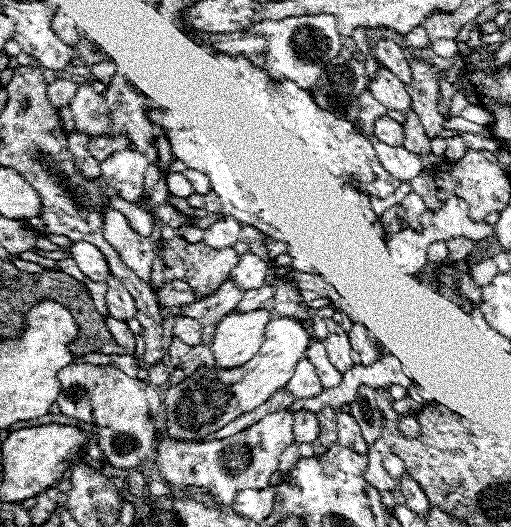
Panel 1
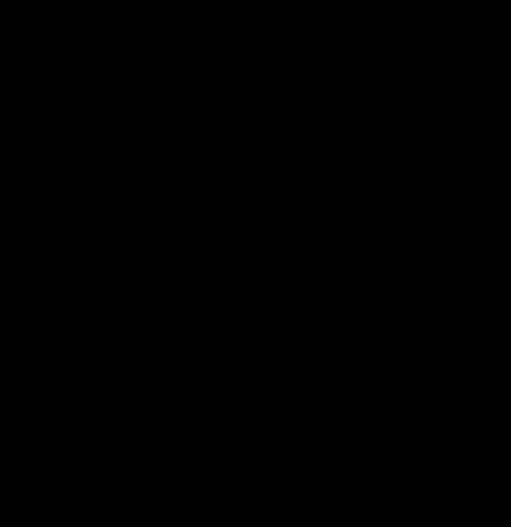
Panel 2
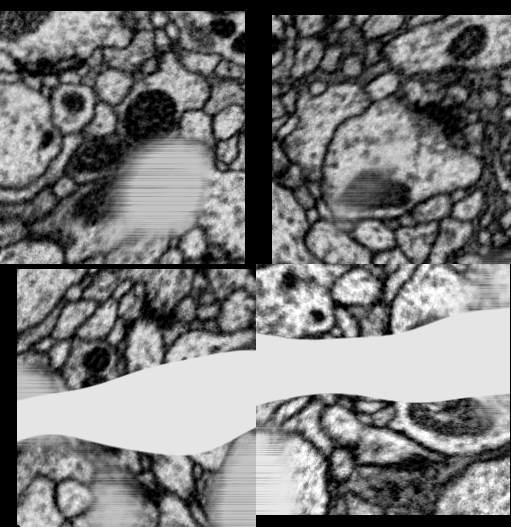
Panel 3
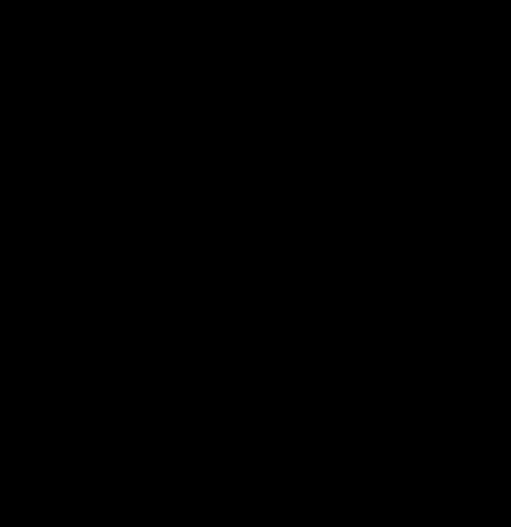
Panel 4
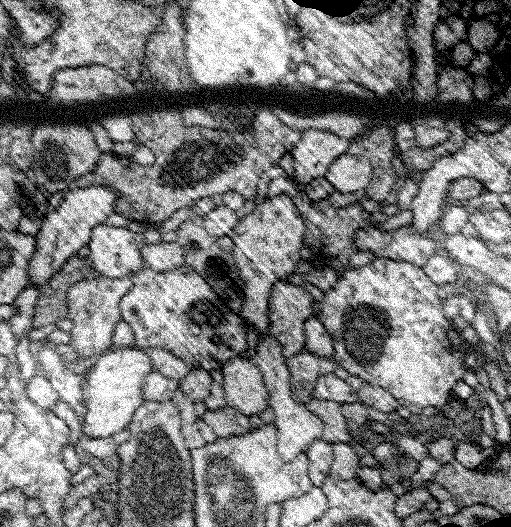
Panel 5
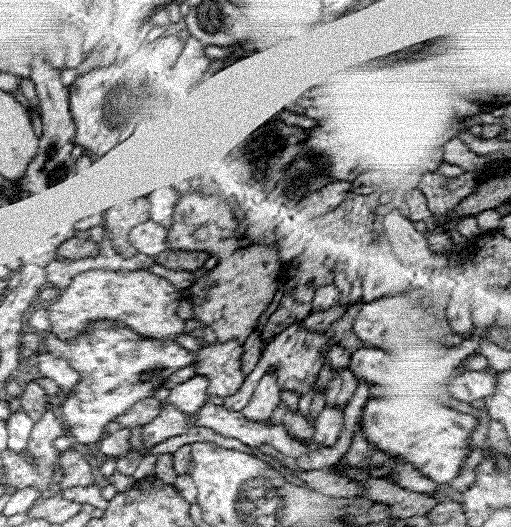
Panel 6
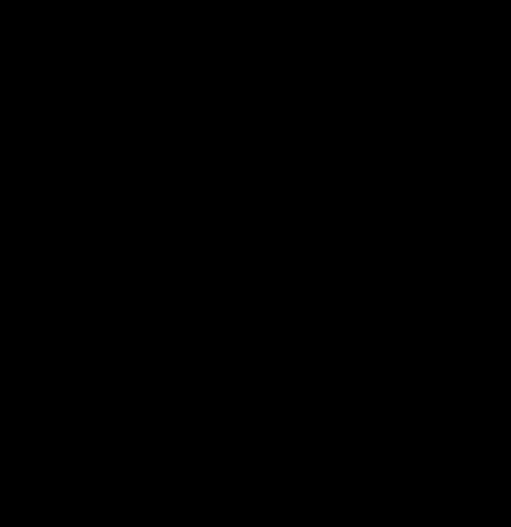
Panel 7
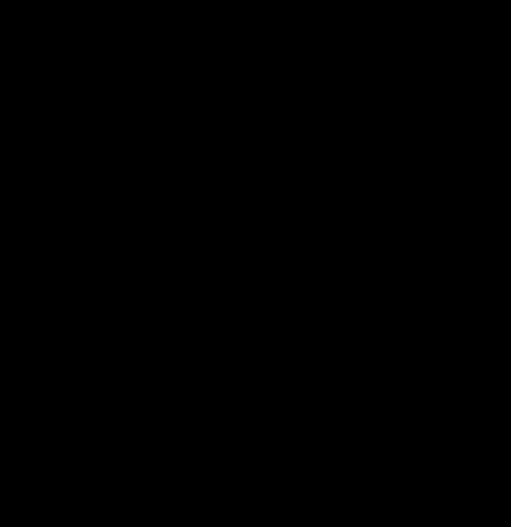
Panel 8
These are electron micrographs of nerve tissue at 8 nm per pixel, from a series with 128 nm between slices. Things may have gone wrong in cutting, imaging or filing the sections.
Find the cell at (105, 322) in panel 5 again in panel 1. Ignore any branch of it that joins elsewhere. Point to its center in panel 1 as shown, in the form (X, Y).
(121, 303)

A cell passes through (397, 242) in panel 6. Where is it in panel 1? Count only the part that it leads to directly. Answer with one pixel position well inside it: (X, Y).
(127, 170)

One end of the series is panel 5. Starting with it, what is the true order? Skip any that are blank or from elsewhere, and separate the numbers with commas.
5, 3, 6, 1

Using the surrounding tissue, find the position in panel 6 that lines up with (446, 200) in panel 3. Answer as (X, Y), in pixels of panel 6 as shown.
(121, 426)

